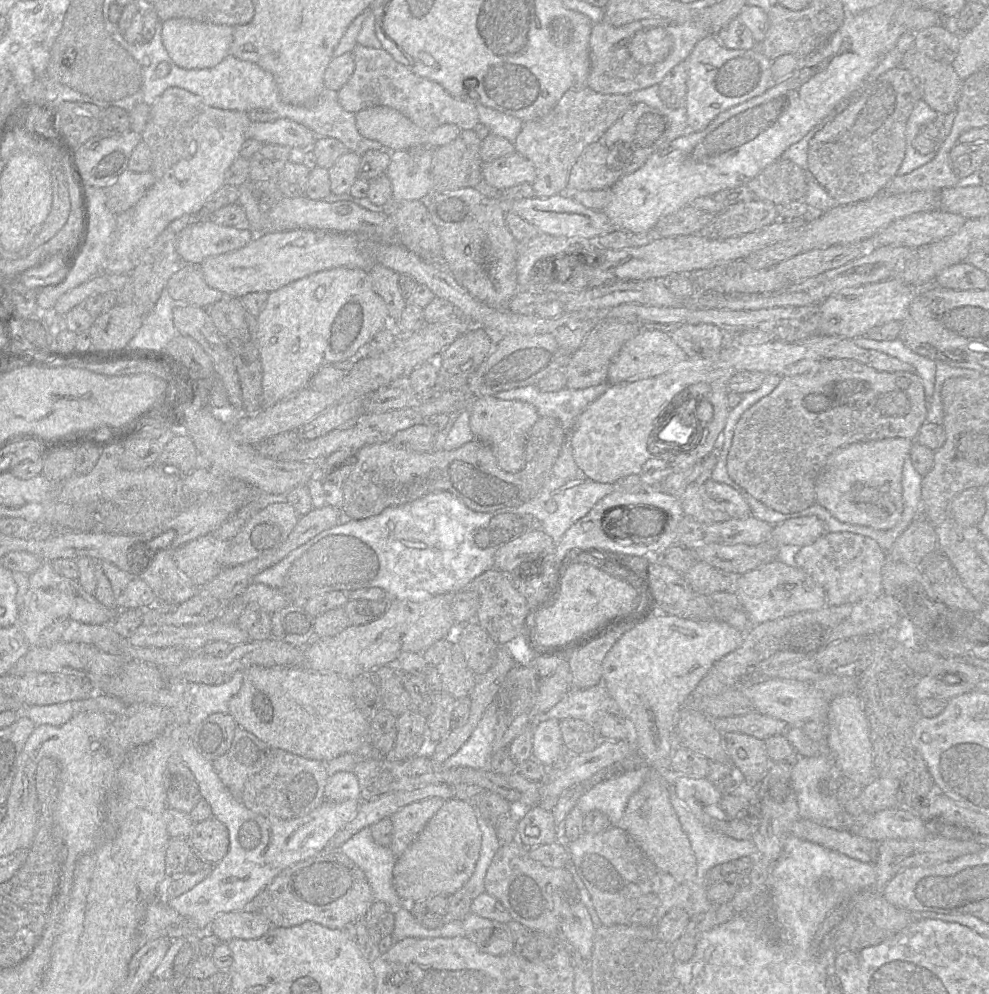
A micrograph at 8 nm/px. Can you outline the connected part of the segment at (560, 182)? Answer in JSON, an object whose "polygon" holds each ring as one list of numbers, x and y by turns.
{"polygon":[[585,86,566,91,545,115,524,122,515,142,515,152,528,159,536,171,532,184,535,197,564,194,571,168,591,143,597,141,631,105,624,94,602,94]]}

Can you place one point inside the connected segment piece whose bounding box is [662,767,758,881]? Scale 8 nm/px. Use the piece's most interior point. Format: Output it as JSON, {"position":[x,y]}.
{"position":[710,847]}

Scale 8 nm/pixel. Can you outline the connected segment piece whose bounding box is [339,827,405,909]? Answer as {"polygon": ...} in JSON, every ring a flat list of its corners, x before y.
{"polygon":[[370,827,354,834,340,846,339,851,364,872,375,901,383,902,392,909,405,905,392,883,393,867,398,857,389,846,375,843]]}

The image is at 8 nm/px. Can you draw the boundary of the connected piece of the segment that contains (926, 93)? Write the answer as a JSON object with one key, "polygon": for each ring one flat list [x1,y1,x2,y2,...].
{"polygon":[[916,48,909,49,900,66,910,72,922,91,922,100,939,114,956,111,962,82,951,64,934,60]]}

